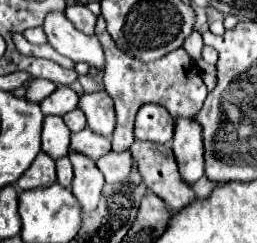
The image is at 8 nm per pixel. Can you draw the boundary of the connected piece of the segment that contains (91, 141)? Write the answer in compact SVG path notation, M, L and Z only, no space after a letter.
M88 127L84 131L78 131L72 135L72 143L70 147L74 151L80 151L84 155L88 155L90 159L100 159L104 153L110 151L110 139L108 137L102 137L94 131L90 131Z

